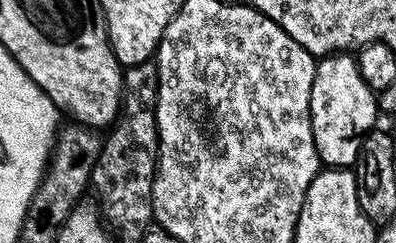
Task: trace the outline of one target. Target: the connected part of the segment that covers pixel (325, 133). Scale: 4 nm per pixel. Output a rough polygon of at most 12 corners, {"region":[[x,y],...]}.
{"region":[[350,52],[316,64],[309,99],[324,166],[354,166],[380,116]]}

